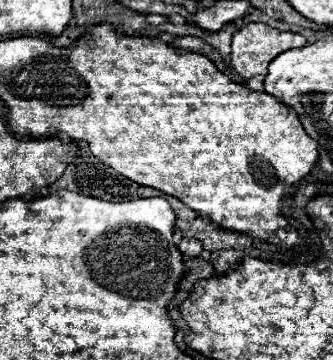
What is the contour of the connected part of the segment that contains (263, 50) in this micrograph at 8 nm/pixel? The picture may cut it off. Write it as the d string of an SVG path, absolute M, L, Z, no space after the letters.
M247 24L233 34L231 66L235 72L249 80L257 74L267 74L267 64L281 52L303 48L307 42L301 34L281 32L267 24Z

